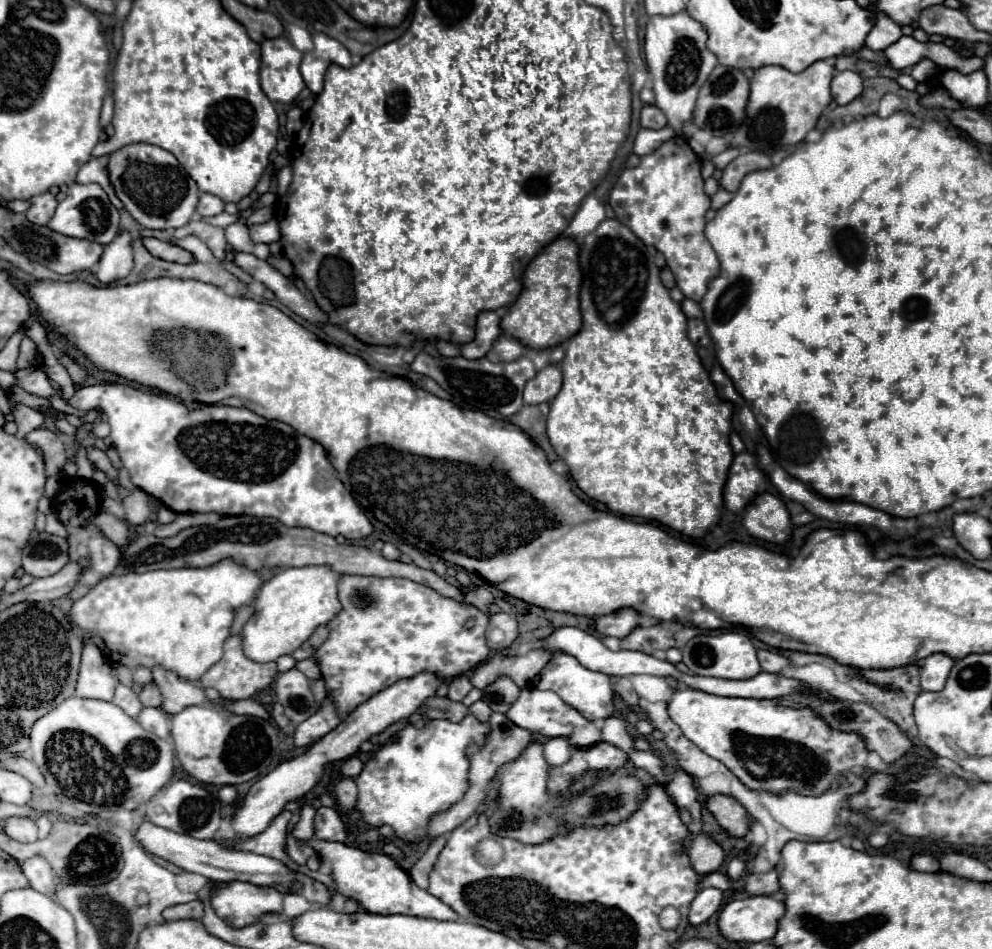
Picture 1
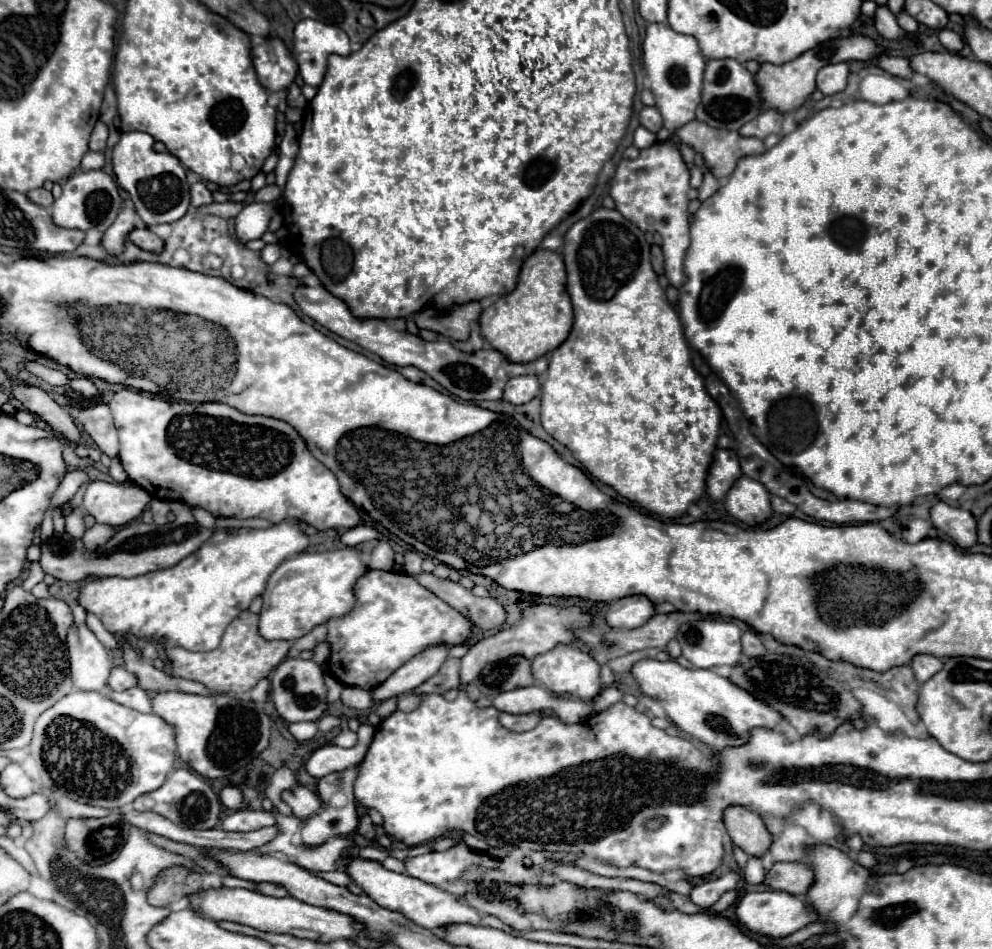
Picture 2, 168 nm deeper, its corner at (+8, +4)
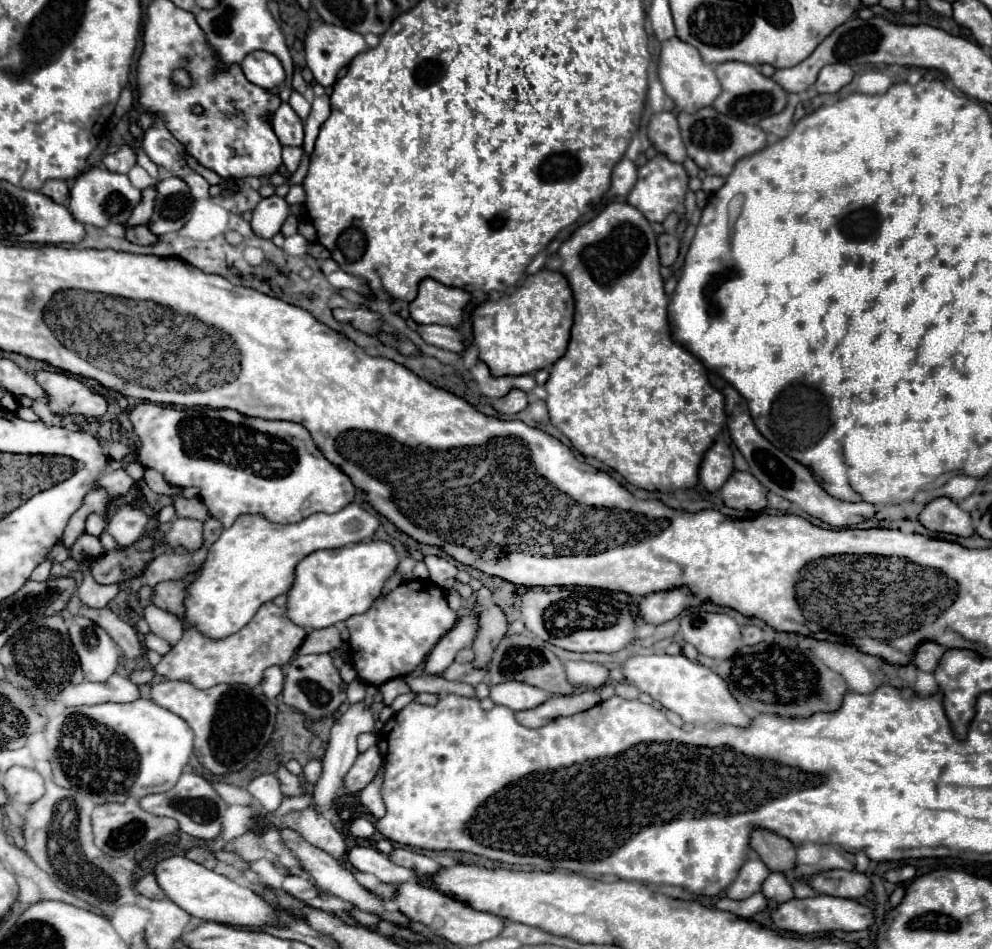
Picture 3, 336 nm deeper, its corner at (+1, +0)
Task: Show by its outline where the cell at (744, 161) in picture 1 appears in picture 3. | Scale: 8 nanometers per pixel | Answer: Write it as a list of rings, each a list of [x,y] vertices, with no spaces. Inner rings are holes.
[[[702,107],[696,113],[678,113],[678,125],[688,151],[688,157],[706,171],[706,175],[728,177],[732,165],[746,155],[752,155],[766,147],[766,133],[758,125],[748,125],[736,117],[722,115],[714,107]]]

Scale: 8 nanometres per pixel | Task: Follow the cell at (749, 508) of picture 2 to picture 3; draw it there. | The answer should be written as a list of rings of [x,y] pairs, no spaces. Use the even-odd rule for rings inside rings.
[[[734,469],[728,481],[720,489],[724,505],[738,509],[738,511],[750,511],[758,513],[766,507],[766,489],[752,477],[750,473]]]

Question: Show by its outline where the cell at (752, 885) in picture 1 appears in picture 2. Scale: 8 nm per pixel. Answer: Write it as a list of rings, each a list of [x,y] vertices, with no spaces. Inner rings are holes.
[[[775,863],[763,883],[771,889],[803,897],[813,883],[813,873],[805,863]]]

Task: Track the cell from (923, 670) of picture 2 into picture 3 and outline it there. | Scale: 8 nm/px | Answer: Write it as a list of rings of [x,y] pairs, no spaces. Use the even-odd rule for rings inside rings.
[[[926,641],[922,643],[918,649],[916,649],[916,655],[914,655],[914,665],[922,671],[928,671],[932,673],[936,669],[936,661],[940,661],[940,657],[944,655],[944,647],[938,645],[938,643],[932,643],[932,641]]]

